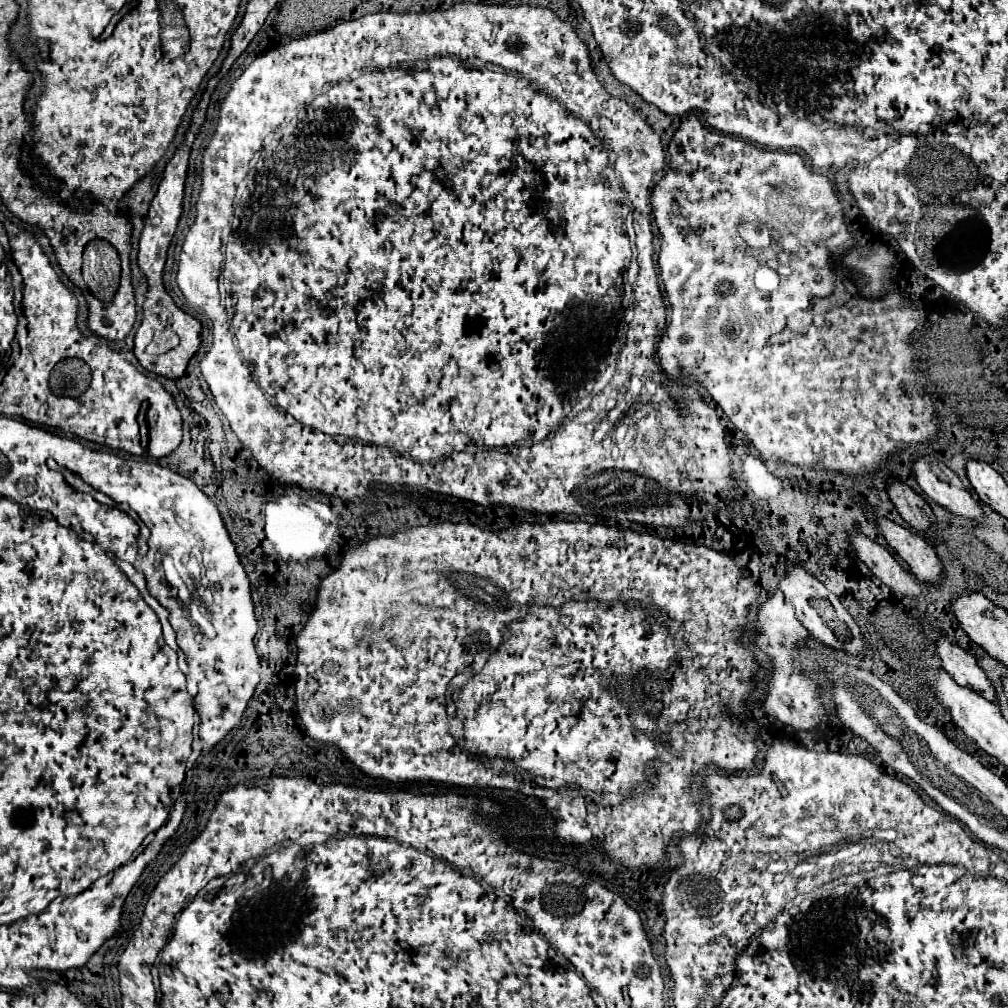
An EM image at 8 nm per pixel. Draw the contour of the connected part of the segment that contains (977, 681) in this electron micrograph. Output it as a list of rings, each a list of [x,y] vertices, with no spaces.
[[[939,639],[937,655],[941,659],[941,667],[957,681],[957,685],[983,695],[991,703],[997,703],[993,683],[977,665],[977,659],[973,655],[963,651],[959,645],[953,645],[949,639]]]

